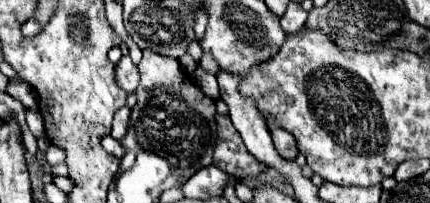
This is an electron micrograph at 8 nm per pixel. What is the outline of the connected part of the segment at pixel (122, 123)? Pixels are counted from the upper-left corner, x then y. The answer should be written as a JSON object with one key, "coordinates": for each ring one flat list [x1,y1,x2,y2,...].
{"coordinates":[[120,108,116,114,114,114,111,134,113,137,123,137,128,130,128,120,130,120,130,108]]}

